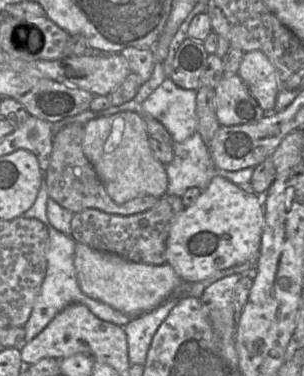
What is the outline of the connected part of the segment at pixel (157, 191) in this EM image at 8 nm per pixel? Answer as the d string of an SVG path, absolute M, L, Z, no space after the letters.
M118 112L91 119L84 125L82 142L84 154L101 179L107 194L115 203L123 204L141 195L160 198L167 193L166 165L153 155L149 138L141 112Z

